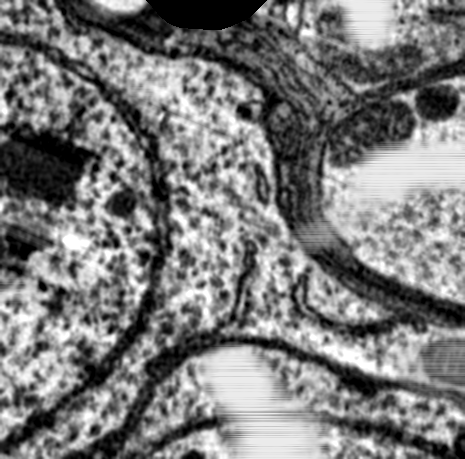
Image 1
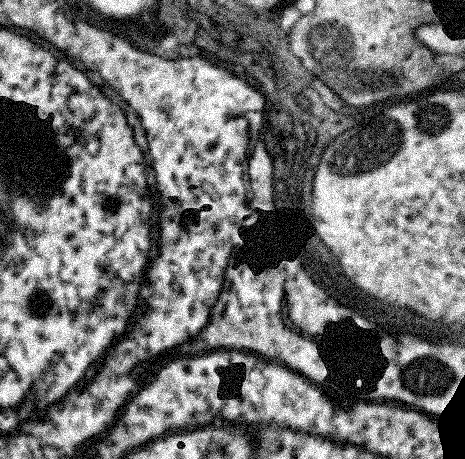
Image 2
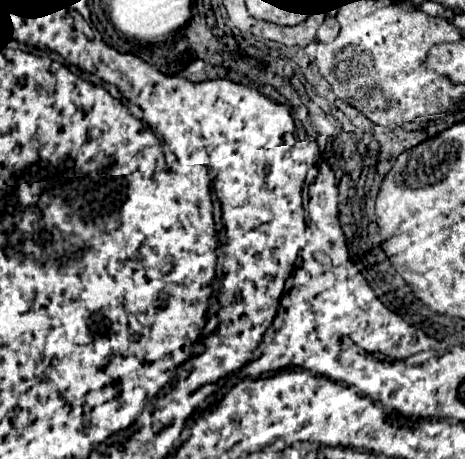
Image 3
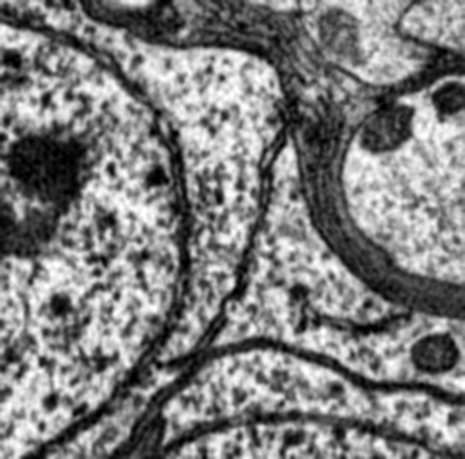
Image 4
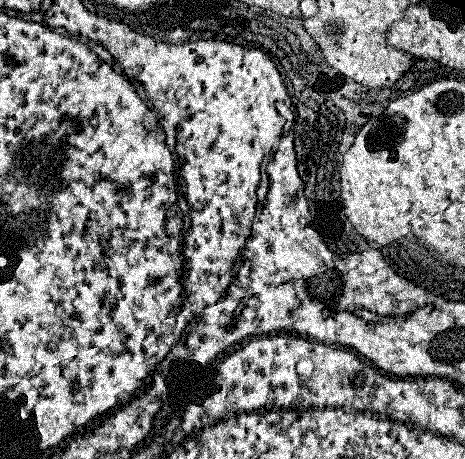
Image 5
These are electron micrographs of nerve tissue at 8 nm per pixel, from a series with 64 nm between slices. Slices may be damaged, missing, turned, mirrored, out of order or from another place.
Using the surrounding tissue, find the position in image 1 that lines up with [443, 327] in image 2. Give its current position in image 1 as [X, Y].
[463, 308]

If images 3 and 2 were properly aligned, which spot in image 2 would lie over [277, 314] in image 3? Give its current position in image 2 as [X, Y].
[218, 294]

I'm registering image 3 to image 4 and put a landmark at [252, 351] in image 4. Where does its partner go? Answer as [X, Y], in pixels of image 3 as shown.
[289, 379]

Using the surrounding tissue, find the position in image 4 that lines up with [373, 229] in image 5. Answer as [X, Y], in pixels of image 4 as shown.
[381, 225]

